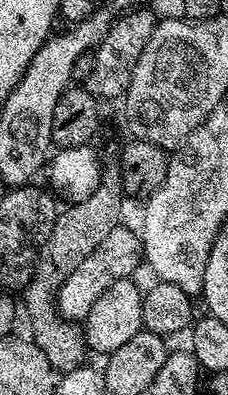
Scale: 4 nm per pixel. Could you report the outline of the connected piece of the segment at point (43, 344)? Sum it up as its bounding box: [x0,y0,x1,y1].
[21,185,125,373]

